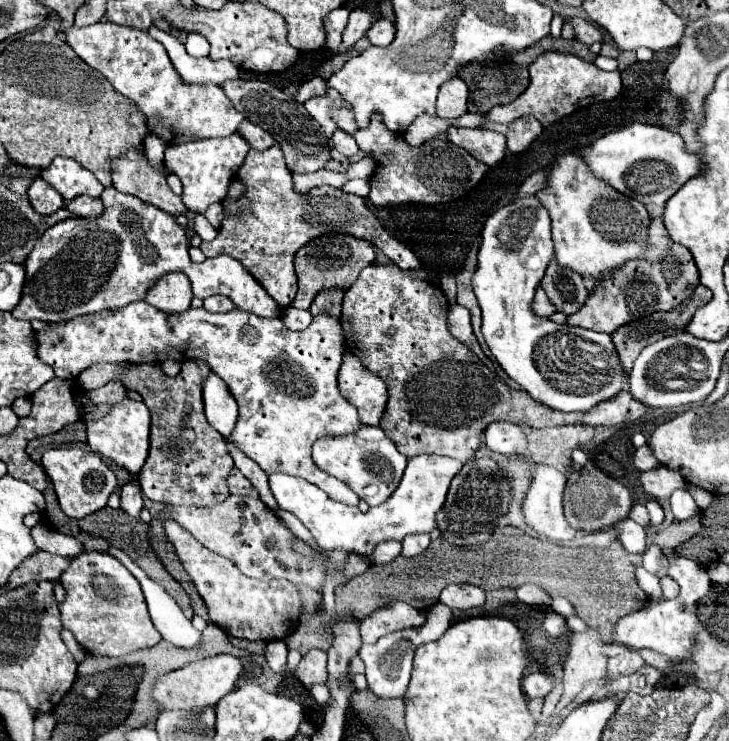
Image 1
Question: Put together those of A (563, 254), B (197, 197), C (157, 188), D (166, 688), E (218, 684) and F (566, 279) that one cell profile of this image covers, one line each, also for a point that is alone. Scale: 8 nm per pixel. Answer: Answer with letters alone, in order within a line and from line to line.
A
B
C
D E
F

